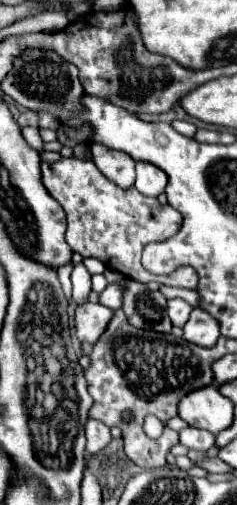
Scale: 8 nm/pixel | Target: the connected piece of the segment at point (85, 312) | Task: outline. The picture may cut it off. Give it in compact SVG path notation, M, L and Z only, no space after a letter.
M78 305L76 307L76 335L80 341L96 343L112 319L112 309L104 305Z

